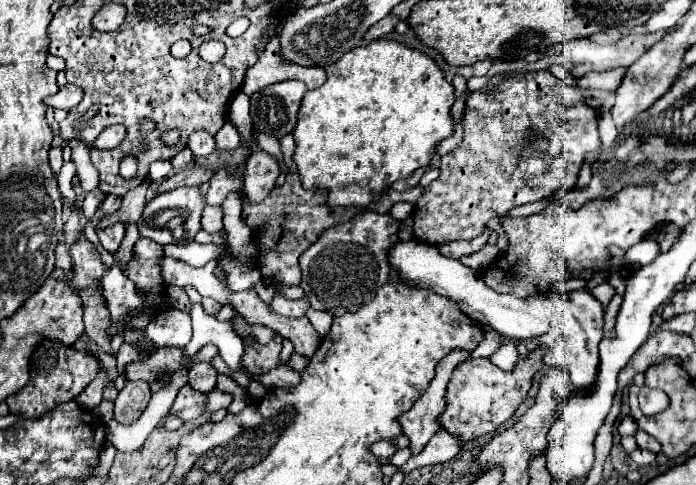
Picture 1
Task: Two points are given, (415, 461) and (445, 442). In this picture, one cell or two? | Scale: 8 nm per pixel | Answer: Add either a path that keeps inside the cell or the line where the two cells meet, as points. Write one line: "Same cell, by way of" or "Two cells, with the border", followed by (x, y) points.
Same cell, by way of (433, 454)

